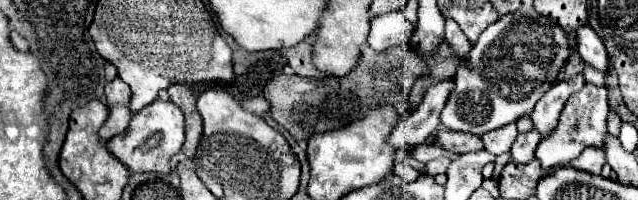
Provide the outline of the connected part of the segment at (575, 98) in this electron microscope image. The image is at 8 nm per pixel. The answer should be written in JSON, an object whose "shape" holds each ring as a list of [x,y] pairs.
{"shape":[[[585,83],[581,91],[571,95],[571,99],[565,103],[559,125],[553,129],[553,133],[545,135],[537,149],[535,149],[535,159],[541,163],[543,169],[555,169],[563,167],[569,161],[577,159],[585,147],[605,147],[605,137],[607,137],[607,115],[609,115],[609,105],[607,105],[607,89],[597,87],[593,83]]]}

